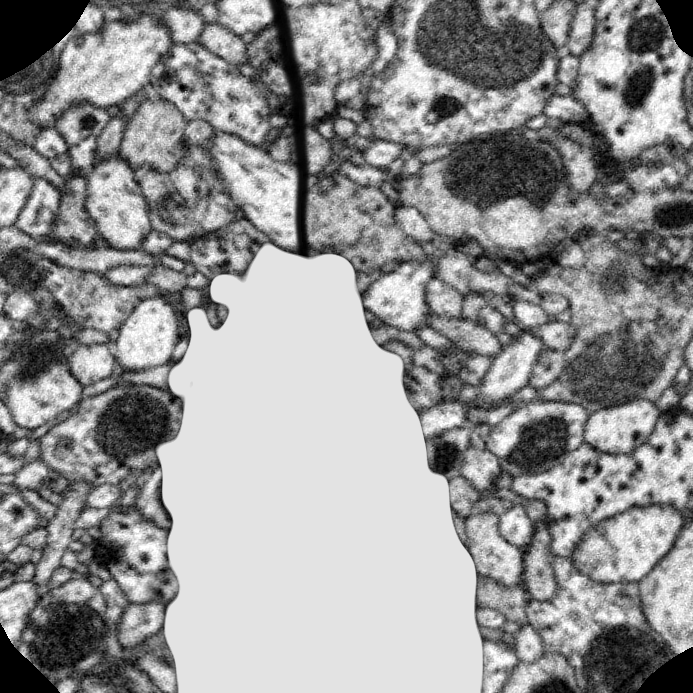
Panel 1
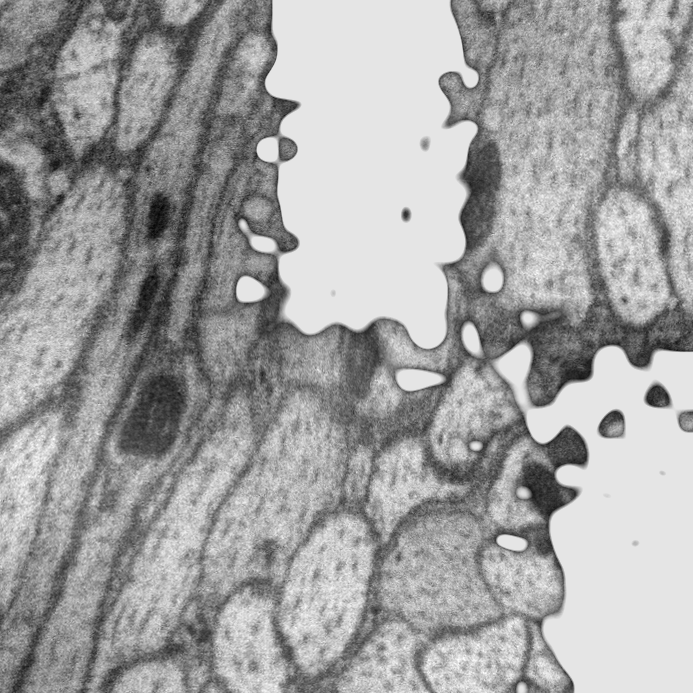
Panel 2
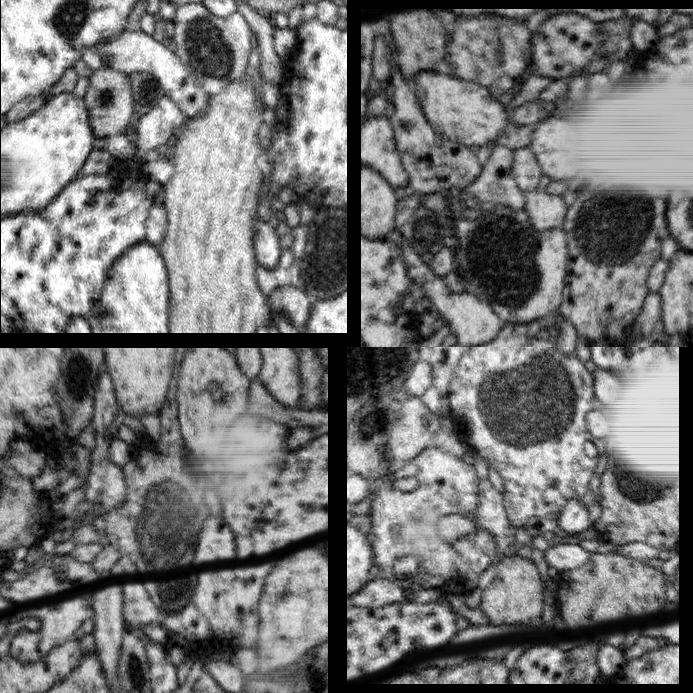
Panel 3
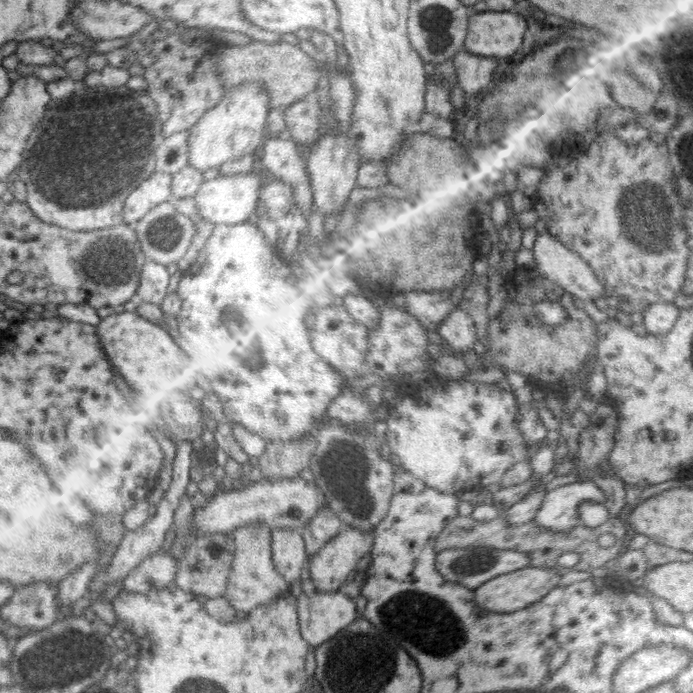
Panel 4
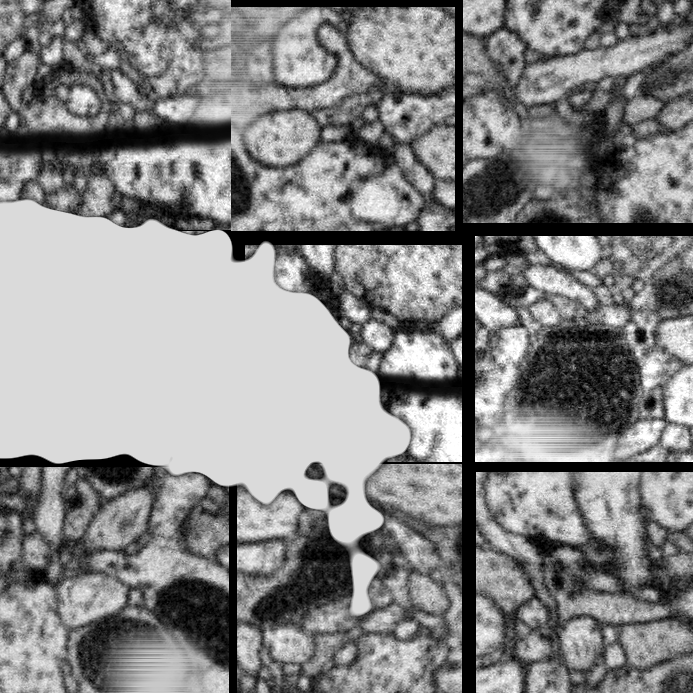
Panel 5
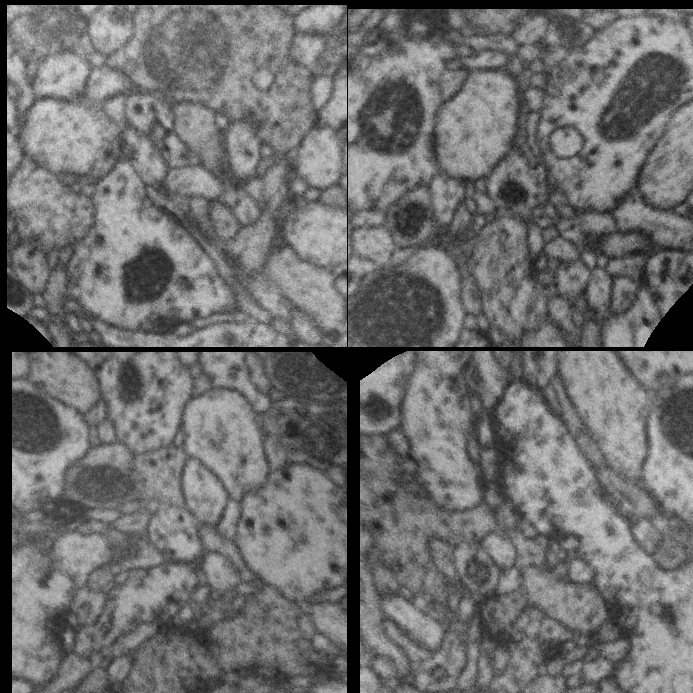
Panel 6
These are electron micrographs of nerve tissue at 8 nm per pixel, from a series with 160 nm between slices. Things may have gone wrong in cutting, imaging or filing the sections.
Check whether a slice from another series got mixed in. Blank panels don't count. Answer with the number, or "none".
2

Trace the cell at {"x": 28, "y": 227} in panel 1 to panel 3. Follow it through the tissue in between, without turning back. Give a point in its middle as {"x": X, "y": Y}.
{"x": 376, "y": 144}

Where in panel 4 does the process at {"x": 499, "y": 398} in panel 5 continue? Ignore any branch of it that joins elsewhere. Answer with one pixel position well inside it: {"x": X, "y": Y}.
{"x": 28, "y": 103}

